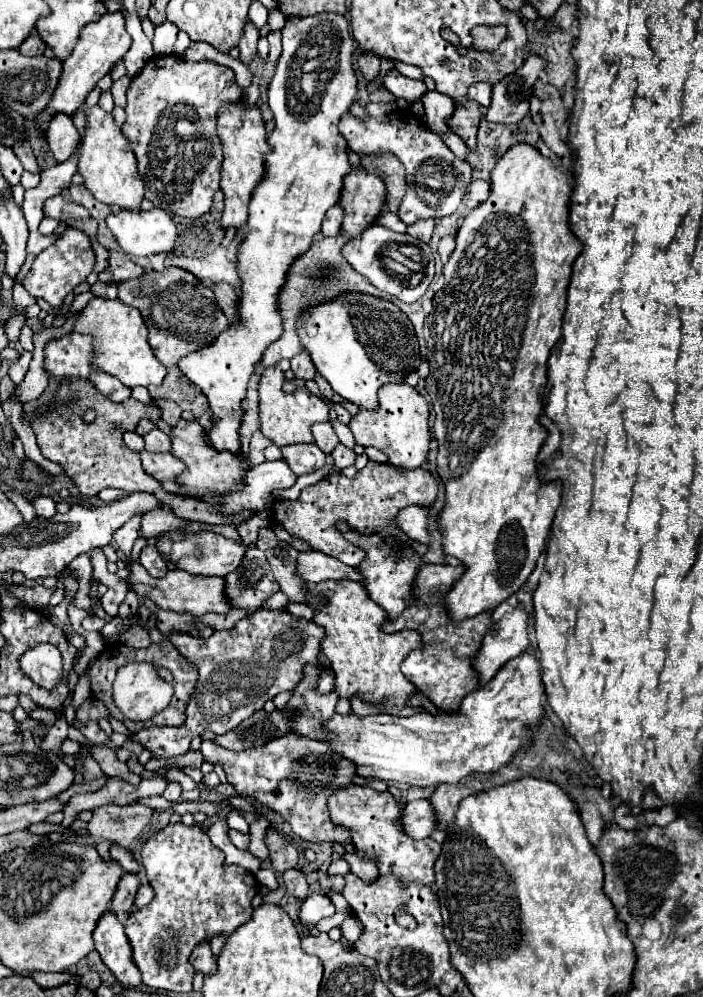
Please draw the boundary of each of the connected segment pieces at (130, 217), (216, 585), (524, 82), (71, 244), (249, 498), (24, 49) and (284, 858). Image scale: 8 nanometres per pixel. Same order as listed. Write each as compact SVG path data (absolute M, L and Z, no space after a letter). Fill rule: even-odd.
M150 209L150 211L120 211L106 217L106 225L116 237L120 249L132 257L150 257L156 253L172 253L174 245L178 241L178 225L174 219L162 211L162 209Z
M132 563L132 575L128 577L128 583L140 597L152 599L160 609L170 609L170 611L184 611L192 613L196 617L204 613L228 613L232 611L232 605L226 595L226 581L224 577L204 577L204 575L190 575L186 571L174 569L166 577L156 579L148 575L148 571L140 563Z
M530 53L514 75L504 77L494 85L492 105L486 119L496 123L520 123L530 111L530 97L540 71L544 71L546 59L538 53Z
M68 227L66 233L48 249L44 249L32 263L32 269L28 271L28 275L22 279L22 285L28 289L28 293L32 297L42 297L50 303L50 307L54 311L60 311L64 305L64 299L68 293L74 291L74 287L78 287L80 283L86 281L86 277L94 271L94 251L90 245L90 239L86 237L86 233Z
M278 459L278 461L264 461L252 467L244 477L244 481L246 487L242 491L228 493L220 499L224 513L236 513L242 507L250 507L252 511L268 509L270 491L292 487L296 483L296 475L284 459Z
M30 35L30 37L18 47L18 51L20 51L22 55L34 57L34 55L42 55L42 53L44 53L44 47L46 47L46 43L44 43L38 35Z
M274 829L266 831L266 845L270 849L270 859L272 859L274 869L286 871L286 869L292 869L298 863L296 847L286 843L282 839L282 835L278 835Z

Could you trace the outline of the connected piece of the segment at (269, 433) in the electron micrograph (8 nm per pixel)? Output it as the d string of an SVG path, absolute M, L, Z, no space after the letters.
M278 365L276 367L266 367L264 373L262 373L262 379L260 379L260 431L278 447L296 445L296 443L314 443L314 435L312 435L310 427L314 423L328 421L328 405L320 397L316 397L314 393L306 391L304 387L296 389L294 393L286 393L282 389L282 385L284 385L284 371Z

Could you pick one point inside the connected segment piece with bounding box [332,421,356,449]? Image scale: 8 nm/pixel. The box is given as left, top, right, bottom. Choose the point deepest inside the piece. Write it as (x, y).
(344, 434)

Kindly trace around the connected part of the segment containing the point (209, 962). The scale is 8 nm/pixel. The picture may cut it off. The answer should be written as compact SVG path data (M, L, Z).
M202 943L202 945L198 945L198 949L194 949L194 953L190 955L190 965L196 969L196 971L200 971L200 973L204 973L204 975L210 975L210 973L216 973L216 959L214 959L214 955L212 955L212 951L210 951L210 945L206 945L206 943Z

